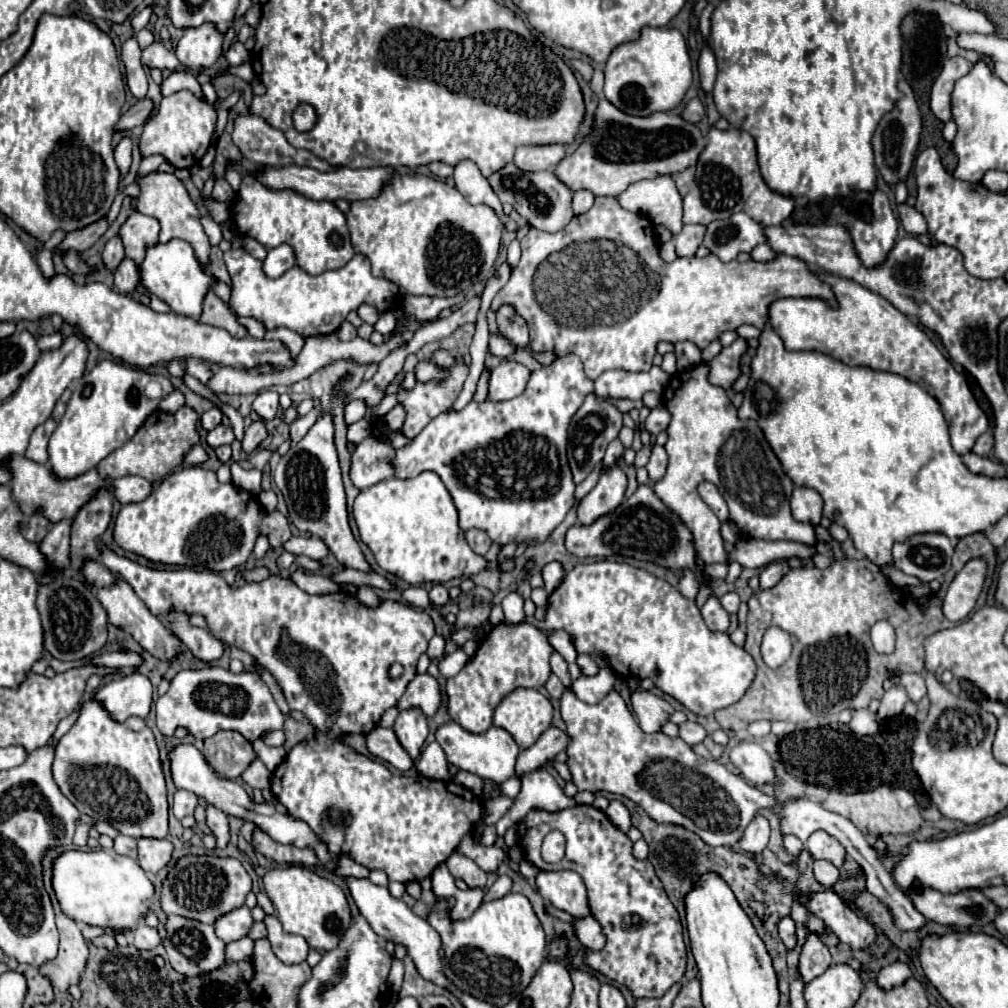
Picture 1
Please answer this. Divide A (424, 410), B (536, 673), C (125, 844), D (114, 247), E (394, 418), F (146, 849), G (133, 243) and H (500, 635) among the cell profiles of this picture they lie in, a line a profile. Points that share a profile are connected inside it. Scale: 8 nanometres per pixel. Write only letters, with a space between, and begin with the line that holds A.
A
B H
C
D
E
F
G

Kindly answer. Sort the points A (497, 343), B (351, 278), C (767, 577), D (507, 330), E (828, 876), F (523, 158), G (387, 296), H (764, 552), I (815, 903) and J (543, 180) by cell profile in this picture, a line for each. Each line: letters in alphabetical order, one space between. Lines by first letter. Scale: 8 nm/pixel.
A
B G
C
D
E
F
H
I
J

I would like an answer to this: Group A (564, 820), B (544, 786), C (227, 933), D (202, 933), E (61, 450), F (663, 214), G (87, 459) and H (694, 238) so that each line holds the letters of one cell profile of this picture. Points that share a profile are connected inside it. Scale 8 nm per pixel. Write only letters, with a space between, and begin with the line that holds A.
A
B
C
D
E G
F
H

